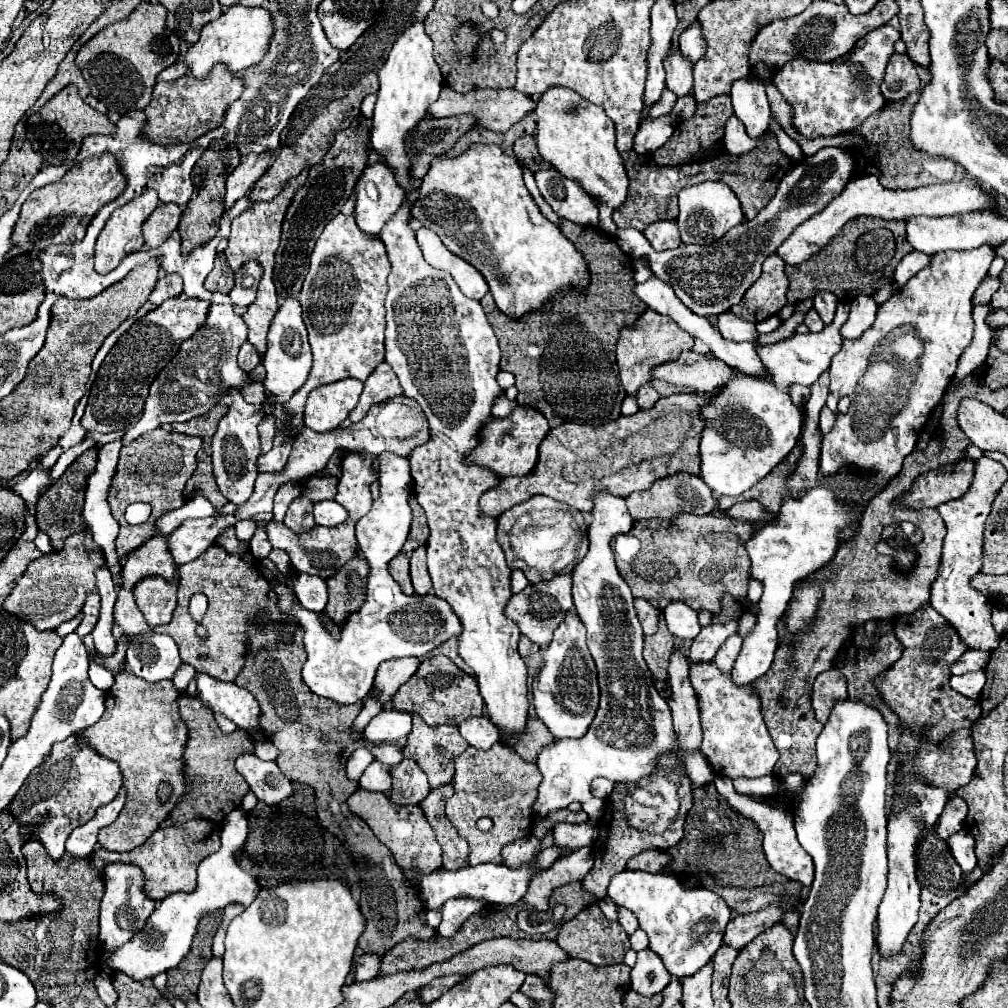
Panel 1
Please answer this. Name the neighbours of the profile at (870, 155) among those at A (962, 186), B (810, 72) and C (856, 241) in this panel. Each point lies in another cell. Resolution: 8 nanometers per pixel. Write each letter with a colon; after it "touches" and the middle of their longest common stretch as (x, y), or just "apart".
A: touches (898, 189)
B: touches (866, 118)
C: apart

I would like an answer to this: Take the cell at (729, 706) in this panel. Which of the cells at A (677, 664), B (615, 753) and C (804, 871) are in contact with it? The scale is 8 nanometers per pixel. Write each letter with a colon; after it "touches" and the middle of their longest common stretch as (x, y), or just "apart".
A: touches (697, 705)
B: touches (708, 762)
C: touches (724, 776)

